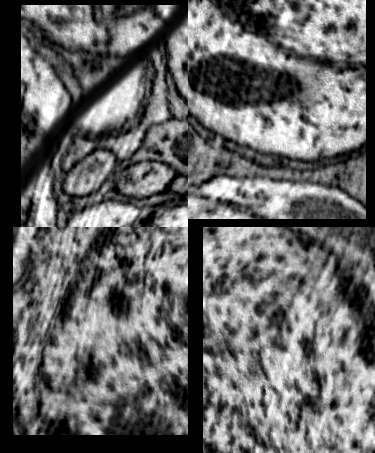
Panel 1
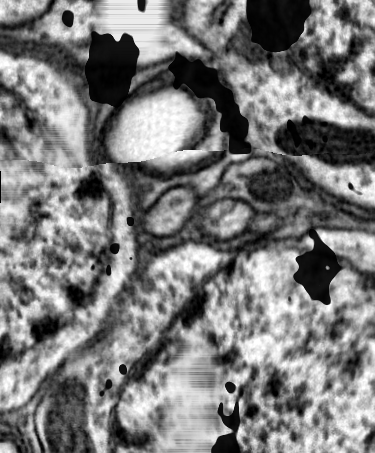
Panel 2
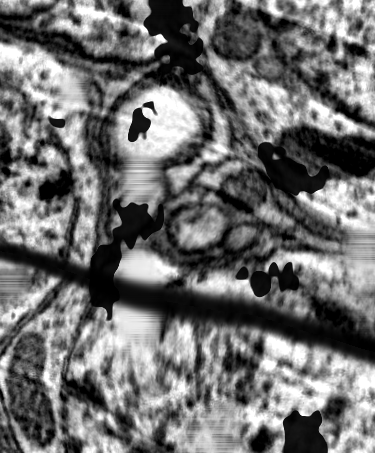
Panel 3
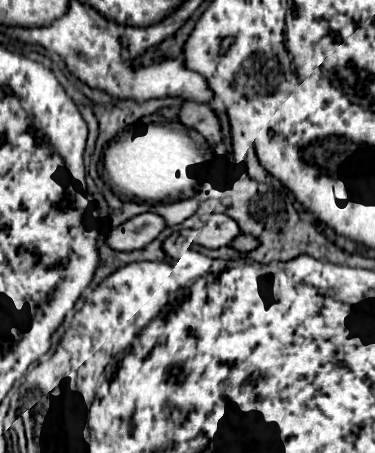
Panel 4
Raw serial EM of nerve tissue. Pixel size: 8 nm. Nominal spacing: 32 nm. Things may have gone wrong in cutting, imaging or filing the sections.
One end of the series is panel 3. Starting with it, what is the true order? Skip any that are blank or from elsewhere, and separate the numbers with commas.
3, 2, 1, 4

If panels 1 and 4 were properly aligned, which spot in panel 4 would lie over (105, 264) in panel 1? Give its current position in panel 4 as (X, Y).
(171, 334)

